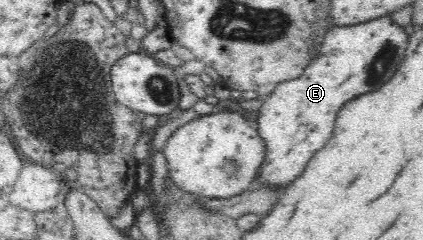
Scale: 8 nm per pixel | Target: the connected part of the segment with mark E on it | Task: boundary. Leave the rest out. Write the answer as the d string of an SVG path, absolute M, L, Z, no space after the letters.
M389 16L355 24L347 28L333 28L325 34L321 54L305 66L301 78L280 82L263 98L256 129L265 138L267 156L261 164L259 182L273 188L283 188L305 170L313 152L321 150L333 134L335 116L341 106L359 94L381 88L395 74L407 48L407 34L395 26Z

